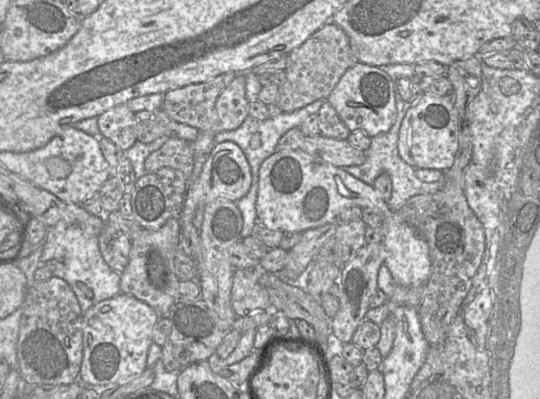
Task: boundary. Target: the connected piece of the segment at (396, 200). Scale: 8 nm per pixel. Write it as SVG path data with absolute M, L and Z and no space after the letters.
M396 93L395 99L397 115L392 127L387 132L371 138L371 144L365 151L366 159L363 164L356 166L346 166L342 167L342 169L369 185L373 185L373 182L380 174L387 173L392 182L392 192L390 198L387 201L387 205L391 210L398 212L409 198L415 195L433 194L440 190L443 187L443 181L430 183L421 181L415 175L415 168L407 164L399 155L397 146L399 129L405 113L410 106L398 93Z

